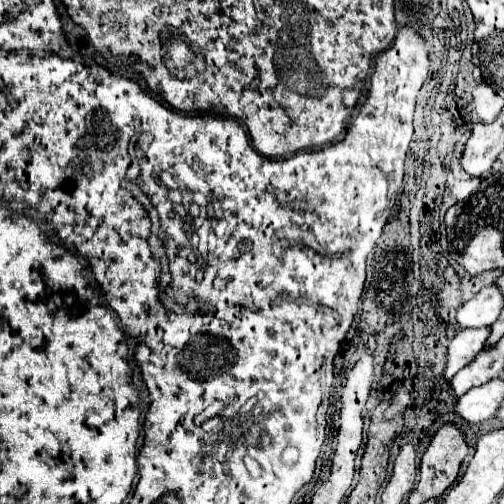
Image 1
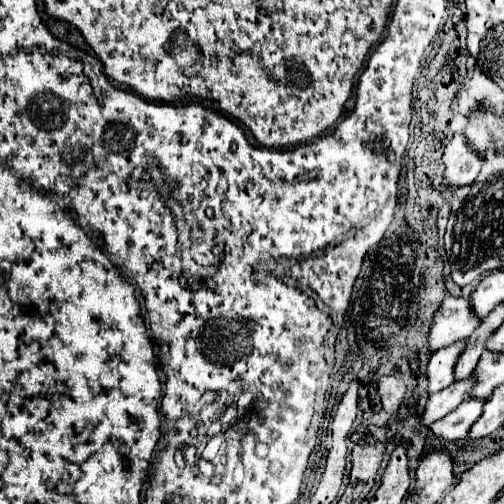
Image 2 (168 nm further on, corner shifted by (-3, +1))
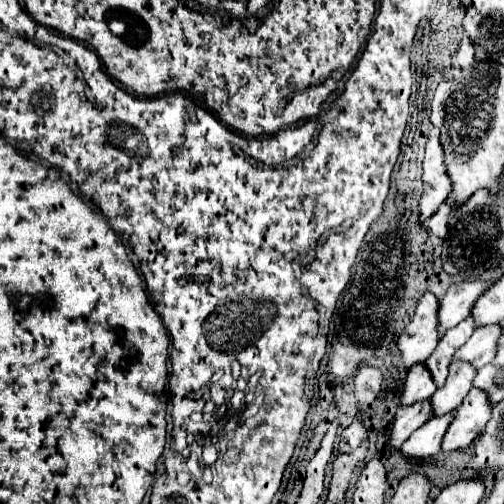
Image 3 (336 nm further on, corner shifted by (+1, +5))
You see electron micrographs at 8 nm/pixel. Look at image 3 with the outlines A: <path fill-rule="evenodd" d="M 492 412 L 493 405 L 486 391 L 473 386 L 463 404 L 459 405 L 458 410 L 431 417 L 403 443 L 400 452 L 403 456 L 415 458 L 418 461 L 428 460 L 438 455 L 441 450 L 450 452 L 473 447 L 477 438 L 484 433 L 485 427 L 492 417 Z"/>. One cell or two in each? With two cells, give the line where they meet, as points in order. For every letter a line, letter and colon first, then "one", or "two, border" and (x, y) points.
A: two, border (456, 411), (442, 439), (442, 449)

